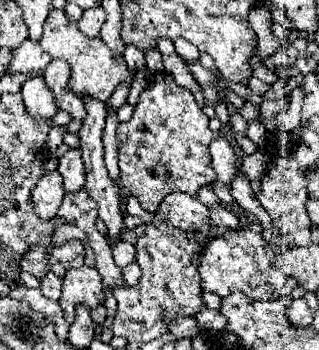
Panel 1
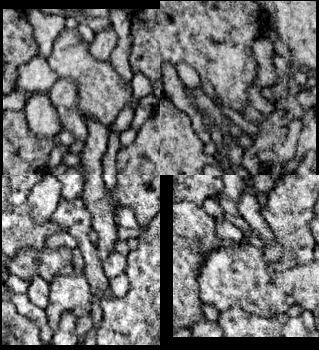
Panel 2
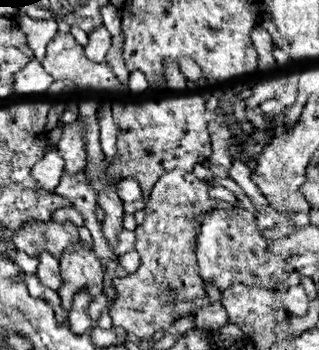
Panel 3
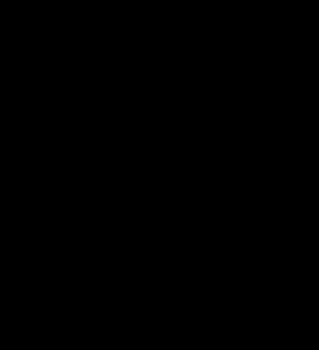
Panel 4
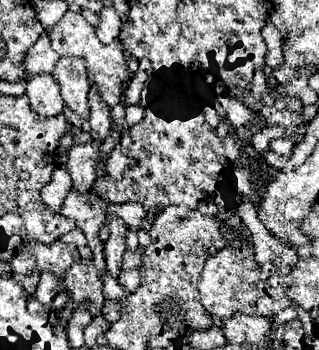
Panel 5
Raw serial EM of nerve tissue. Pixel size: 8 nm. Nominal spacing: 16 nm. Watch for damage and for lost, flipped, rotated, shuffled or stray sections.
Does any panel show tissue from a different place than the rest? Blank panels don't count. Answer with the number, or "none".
none

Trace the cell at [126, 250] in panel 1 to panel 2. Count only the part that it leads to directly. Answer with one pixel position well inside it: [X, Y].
[116, 265]

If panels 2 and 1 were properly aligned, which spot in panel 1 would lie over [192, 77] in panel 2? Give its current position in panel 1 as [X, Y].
[191, 53]

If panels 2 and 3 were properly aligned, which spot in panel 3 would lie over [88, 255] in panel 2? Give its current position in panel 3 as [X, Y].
[95, 234]

